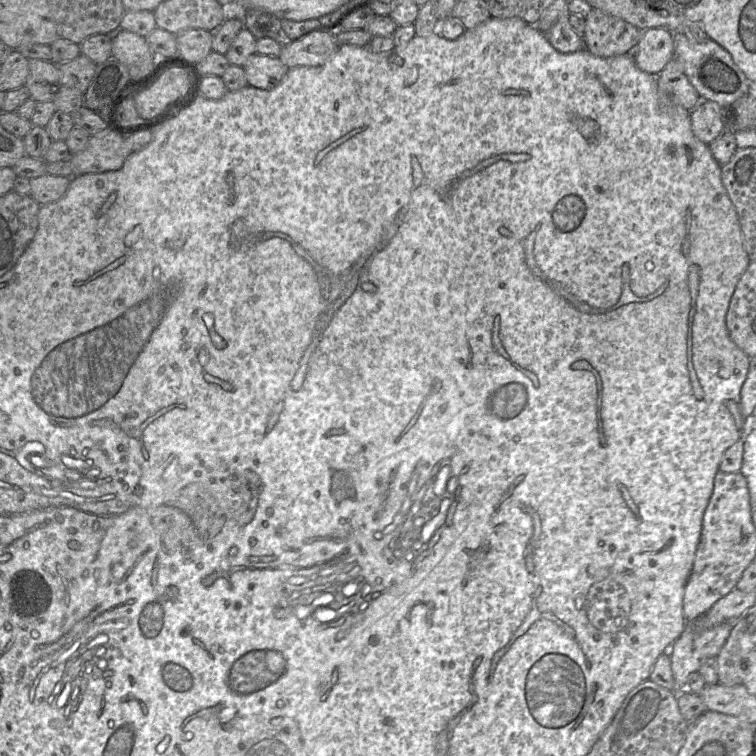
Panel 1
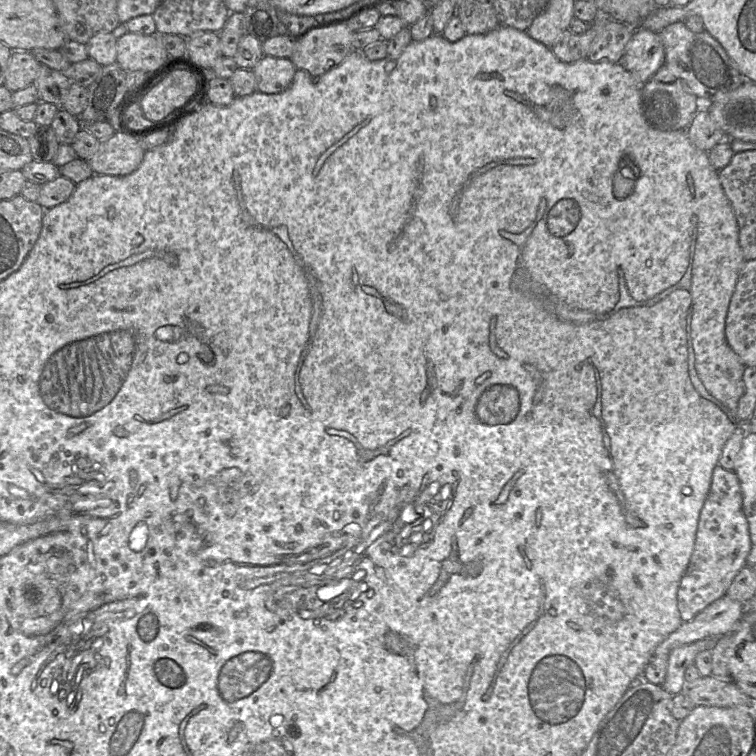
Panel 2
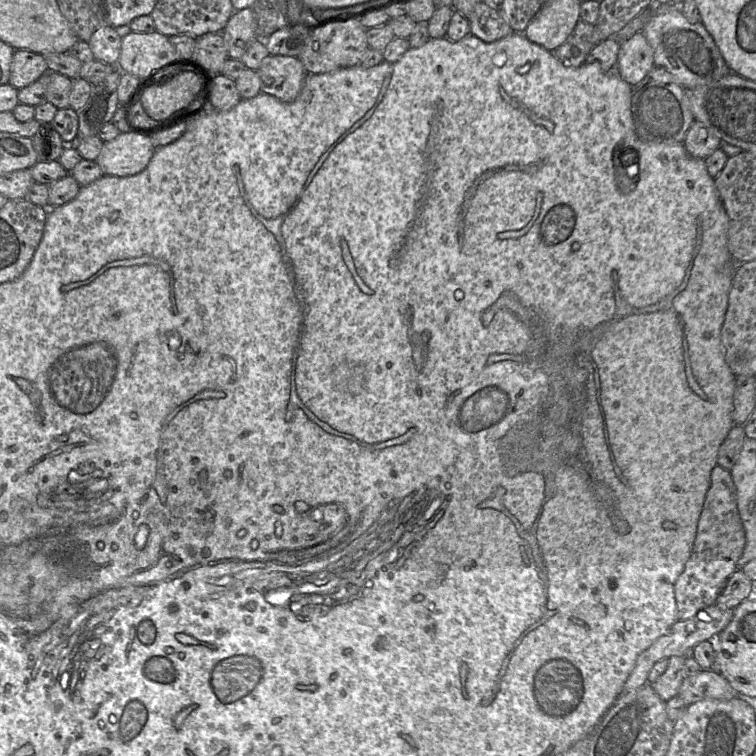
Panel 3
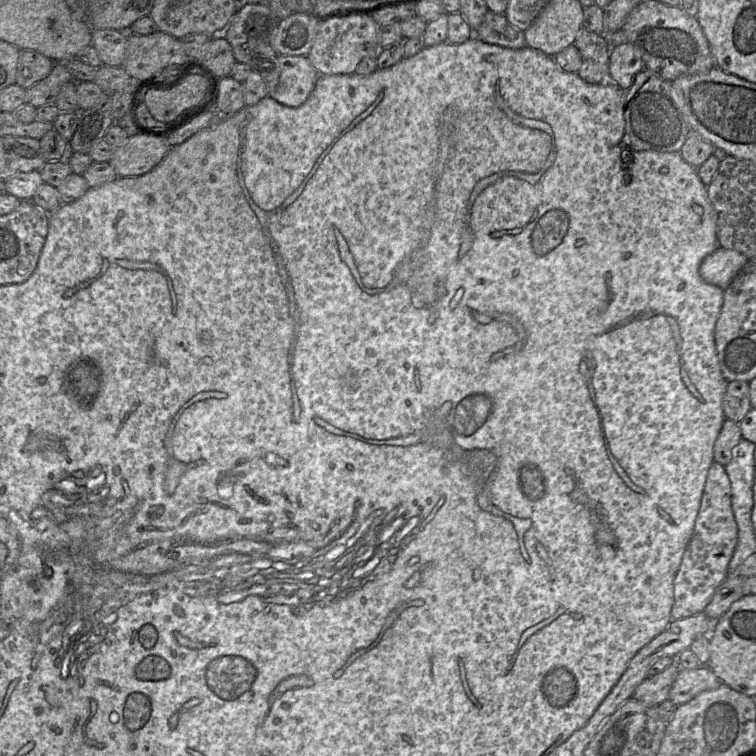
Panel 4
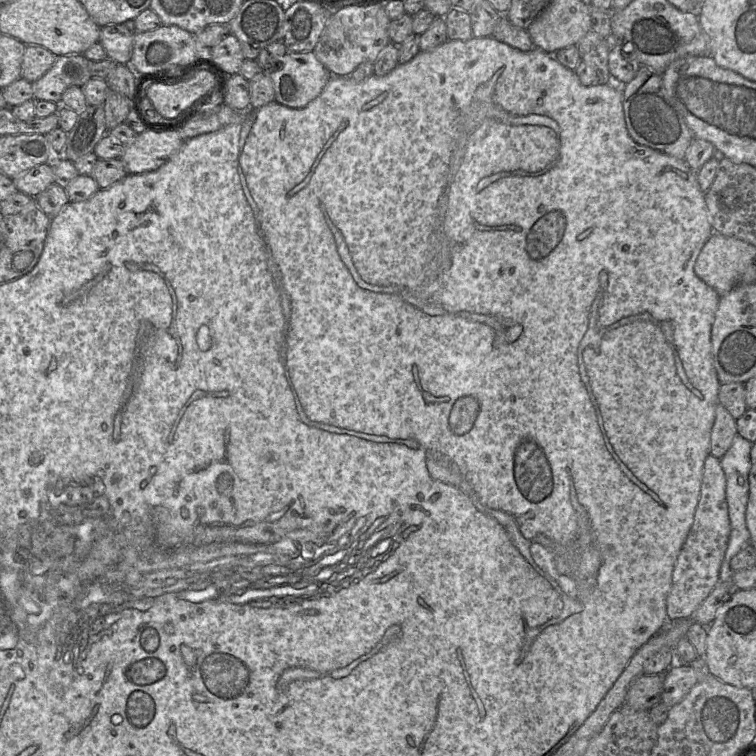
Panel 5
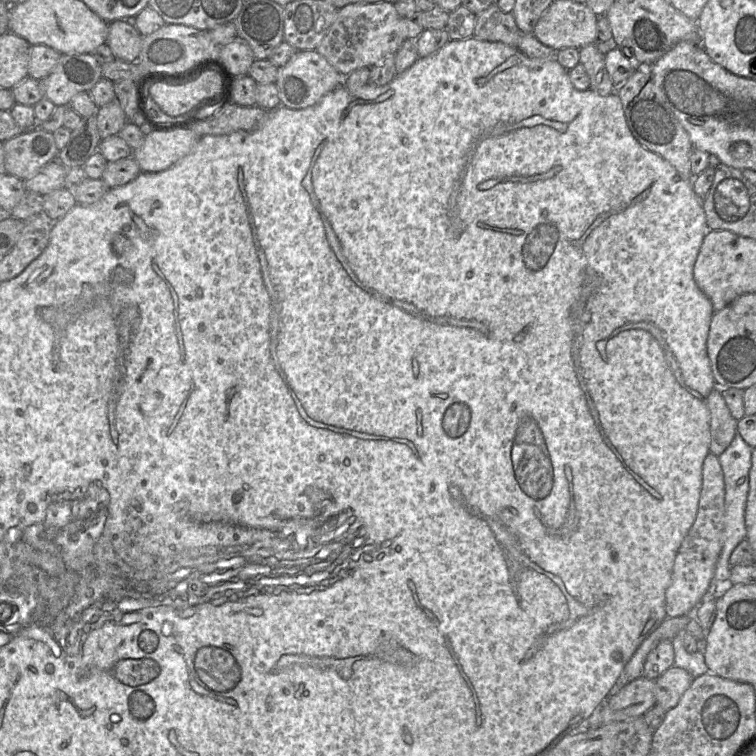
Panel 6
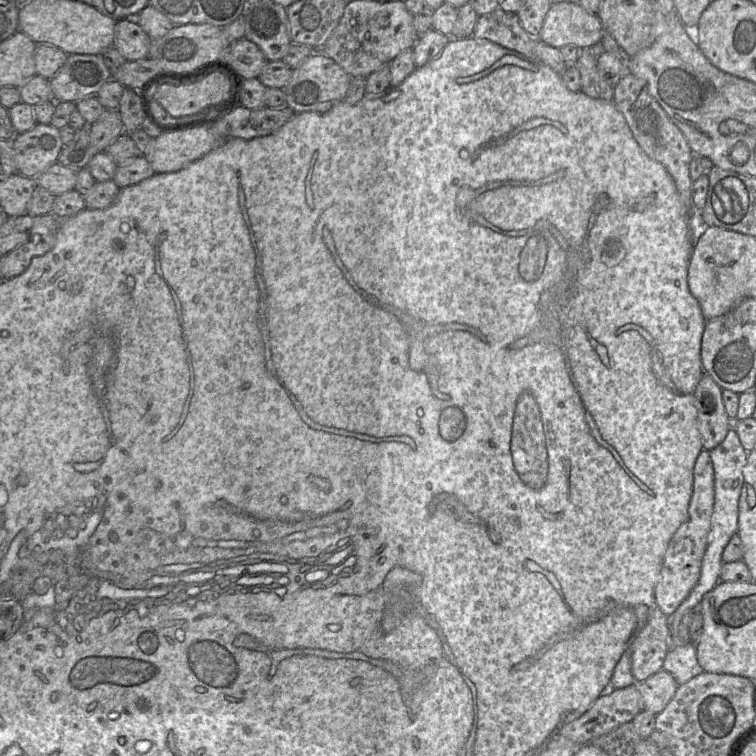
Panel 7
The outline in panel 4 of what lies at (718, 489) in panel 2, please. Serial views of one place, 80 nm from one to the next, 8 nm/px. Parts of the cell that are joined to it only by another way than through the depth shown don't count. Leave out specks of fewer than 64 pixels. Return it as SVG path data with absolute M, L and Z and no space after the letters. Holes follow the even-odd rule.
M713 462L708 470L691 540L674 579L671 617L678 620L703 612L716 589L728 576L728 565L738 540L731 505L731 484L723 465Z

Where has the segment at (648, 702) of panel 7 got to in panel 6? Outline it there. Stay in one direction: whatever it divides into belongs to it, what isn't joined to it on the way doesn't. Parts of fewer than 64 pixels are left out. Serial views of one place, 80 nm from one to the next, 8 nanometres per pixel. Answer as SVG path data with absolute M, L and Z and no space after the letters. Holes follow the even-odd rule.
M671 666L655 679L656 704L668 711L690 687L693 677L685 669Z

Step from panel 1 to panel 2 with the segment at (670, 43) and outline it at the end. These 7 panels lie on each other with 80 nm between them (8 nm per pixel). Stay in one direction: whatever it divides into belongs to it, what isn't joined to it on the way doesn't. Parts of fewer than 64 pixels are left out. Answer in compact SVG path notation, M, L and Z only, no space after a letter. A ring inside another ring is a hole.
M637 28L626 45L621 63L639 83L647 82L665 64L659 34Z

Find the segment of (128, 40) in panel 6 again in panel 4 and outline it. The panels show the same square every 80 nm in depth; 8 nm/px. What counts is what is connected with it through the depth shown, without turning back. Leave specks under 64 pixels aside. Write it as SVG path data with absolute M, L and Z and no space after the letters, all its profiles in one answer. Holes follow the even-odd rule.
M112 29L92 30L91 45L97 51L102 65L119 67L123 65L127 38Z

